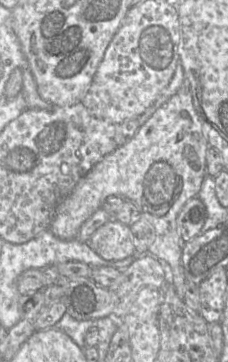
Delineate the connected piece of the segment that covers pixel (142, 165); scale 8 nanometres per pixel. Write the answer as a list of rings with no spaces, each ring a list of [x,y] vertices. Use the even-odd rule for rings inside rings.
[[[189,81],[151,117],[139,127],[134,137],[104,156],[76,184],[73,191],[58,205],[49,230],[62,240],[76,239],[82,224],[105,199],[112,195],[133,202],[141,217],[145,217],[155,229],[155,240],[149,251],[171,268],[172,284],[180,299],[185,296],[185,276],[181,263],[185,241],[178,231],[177,217],[185,203],[198,195],[206,176],[208,140],[203,133],[202,121],[196,111]]]

